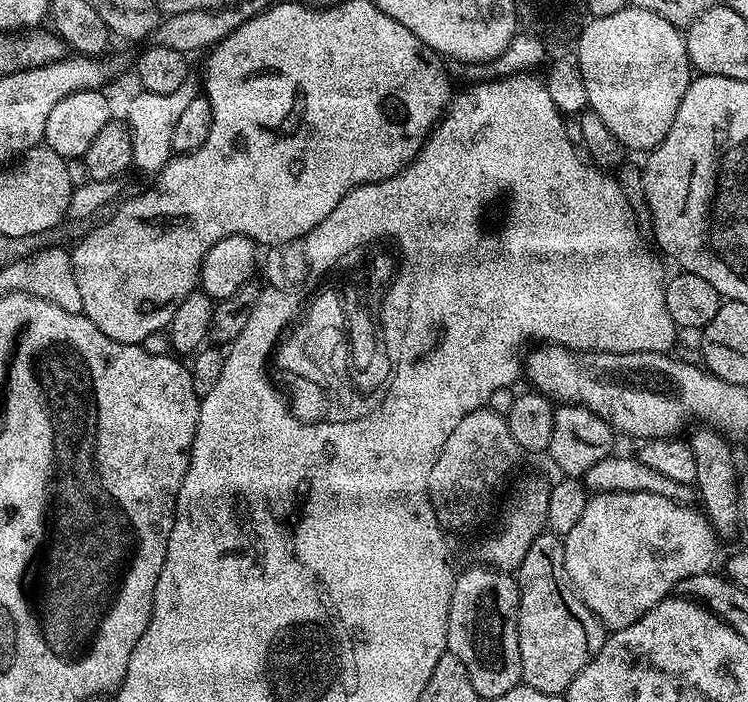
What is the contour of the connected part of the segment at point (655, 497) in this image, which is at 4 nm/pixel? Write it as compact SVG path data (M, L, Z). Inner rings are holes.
M598 492L589 495L586 510L582 510L582 518L578 518L574 530L570 530L570 534L563 537L564 569L568 575L568 582L576 591L580 601L600 619L601 624L609 633L622 630L626 626L634 626L634 622L638 622L638 618L642 618L650 610L654 610L654 606L658 606L658 602L669 599L676 592L678 582L682 582L686 578L694 578L694 574L713 571L712 563L716 560L716 544L718 545L716 531L699 507L687 508L688 506L687 503L679 500L662 498L662 494L650 494L649 492Z

